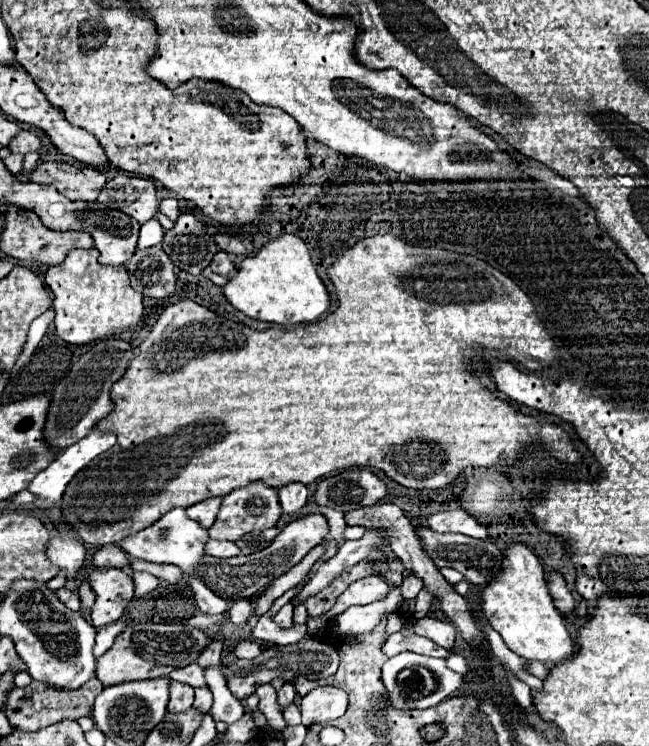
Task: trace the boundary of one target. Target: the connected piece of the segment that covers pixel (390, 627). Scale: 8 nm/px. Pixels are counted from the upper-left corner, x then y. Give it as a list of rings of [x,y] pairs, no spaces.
[[[397,612],[391,613],[387,617],[386,633],[387,635],[394,634],[401,630],[404,620]]]

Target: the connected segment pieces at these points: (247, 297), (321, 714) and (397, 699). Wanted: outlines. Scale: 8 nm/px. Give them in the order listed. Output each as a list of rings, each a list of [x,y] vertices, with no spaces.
[[[283,234],[265,244],[255,256],[247,256],[237,274],[223,286],[223,292],[249,318],[275,324],[315,322],[331,306],[329,290],[313,266],[307,244],[293,234]]]
[[[317,686],[301,700],[303,726],[311,726],[315,722],[331,722],[345,714],[347,694],[335,686]]]
[[[401,652],[383,664],[383,684],[389,694],[389,702],[397,710],[425,710],[449,698],[461,684],[463,676],[449,670],[443,658],[429,658],[415,652]]]

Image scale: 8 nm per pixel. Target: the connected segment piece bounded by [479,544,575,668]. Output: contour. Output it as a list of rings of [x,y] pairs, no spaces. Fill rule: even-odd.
[[[515,544],[505,552],[501,572],[481,590],[479,596],[485,620],[501,634],[515,654],[527,660],[539,660],[549,668],[575,656],[575,642],[547,590],[543,566],[527,546]]]

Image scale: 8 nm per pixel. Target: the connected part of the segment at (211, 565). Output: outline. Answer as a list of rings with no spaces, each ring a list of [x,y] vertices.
[[[309,514],[309,516],[303,516],[303,518],[287,524],[285,530],[281,530],[275,536],[275,540],[267,548],[263,548],[259,552],[253,552],[249,556],[239,554],[239,556],[233,556],[233,558],[205,556],[205,560],[201,562],[197,574],[223,600],[227,600],[227,602],[235,602],[239,598],[247,598],[249,600],[255,594],[259,594],[261,590],[265,590],[271,584],[271,580],[279,578],[283,572],[287,572],[295,564],[299,564],[301,558],[313,546],[321,544],[327,538],[327,534],[329,534],[329,528],[327,528],[325,516],[321,516],[321,514]]]

